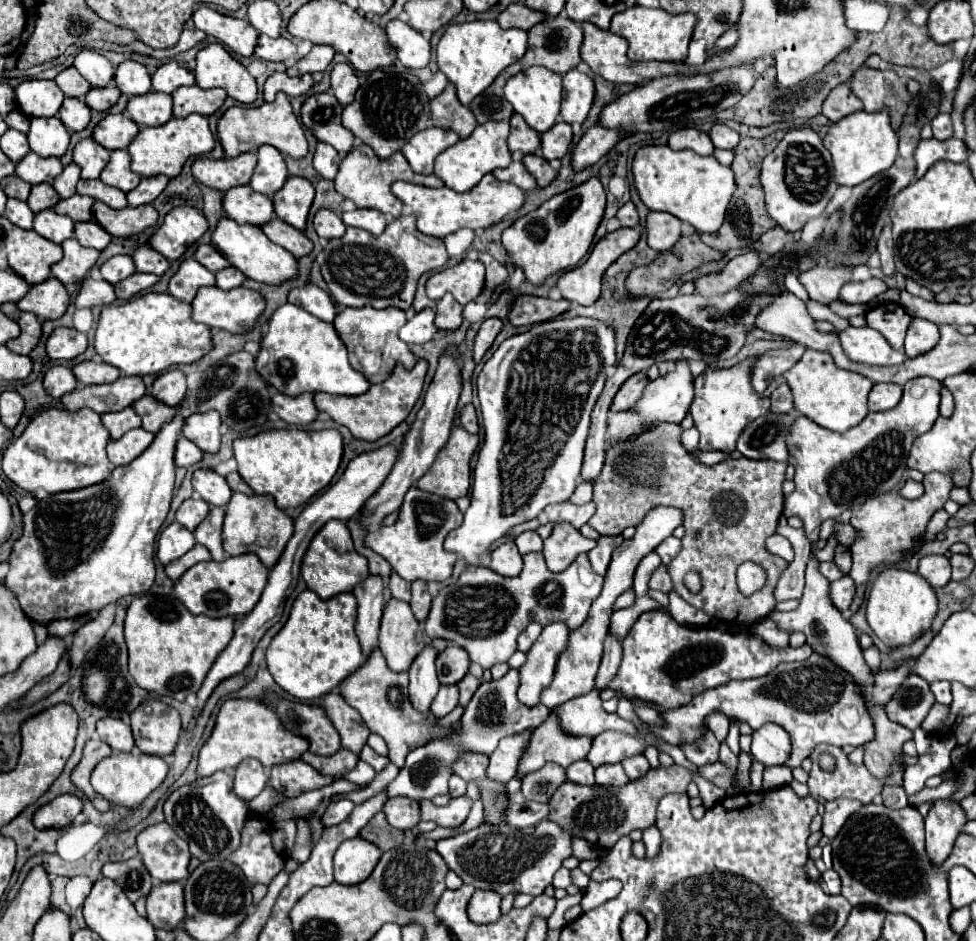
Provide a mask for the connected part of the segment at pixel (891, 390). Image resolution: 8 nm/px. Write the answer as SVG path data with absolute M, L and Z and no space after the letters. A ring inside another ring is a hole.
M875 384L869 392L869 410L871 412L883 412L891 410L901 400L901 386L895 384Z

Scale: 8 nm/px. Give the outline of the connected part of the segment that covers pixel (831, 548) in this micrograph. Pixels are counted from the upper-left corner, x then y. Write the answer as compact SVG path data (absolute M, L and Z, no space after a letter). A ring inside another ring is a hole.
M832 536L828 539L827 544L823 549L814 551L814 556L820 562L833 561L837 546L838 542L836 538Z

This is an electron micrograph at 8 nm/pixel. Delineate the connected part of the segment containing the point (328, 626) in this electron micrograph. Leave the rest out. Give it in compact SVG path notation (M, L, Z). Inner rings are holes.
M305 590L297 596L293 602L289 620L279 630L279 634L271 640L267 648L267 668L273 674L275 682L289 692L291 696L299 700L315 700L327 694L331 688L341 684L349 674L353 674L363 664L363 652L359 646L359 640L355 638L355 614L357 614L357 602L353 594L337 594L331 600L321 600L315 592Z

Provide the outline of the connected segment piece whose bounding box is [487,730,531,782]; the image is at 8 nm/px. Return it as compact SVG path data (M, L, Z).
M531 730L503 738L497 750L491 754L491 762L487 768L489 778L495 778L497 782L509 782L511 778L515 778L519 760L529 746L529 738L531 738Z

